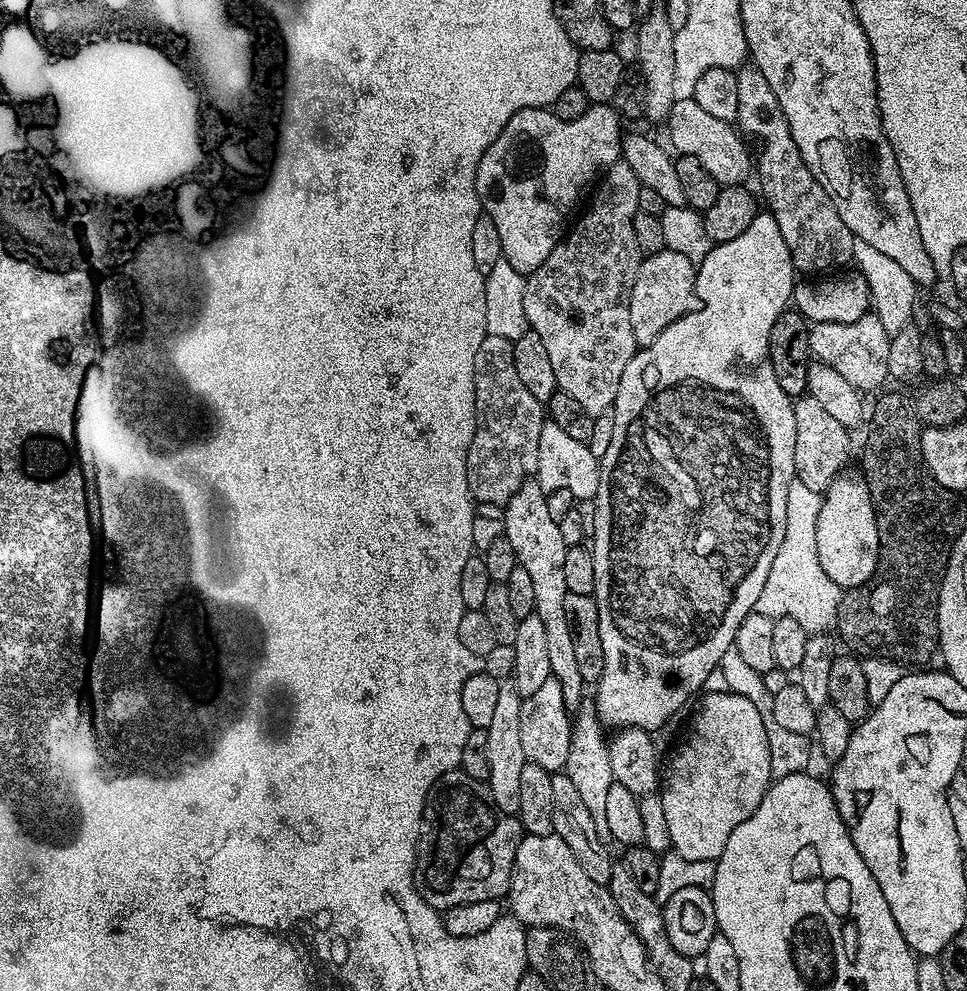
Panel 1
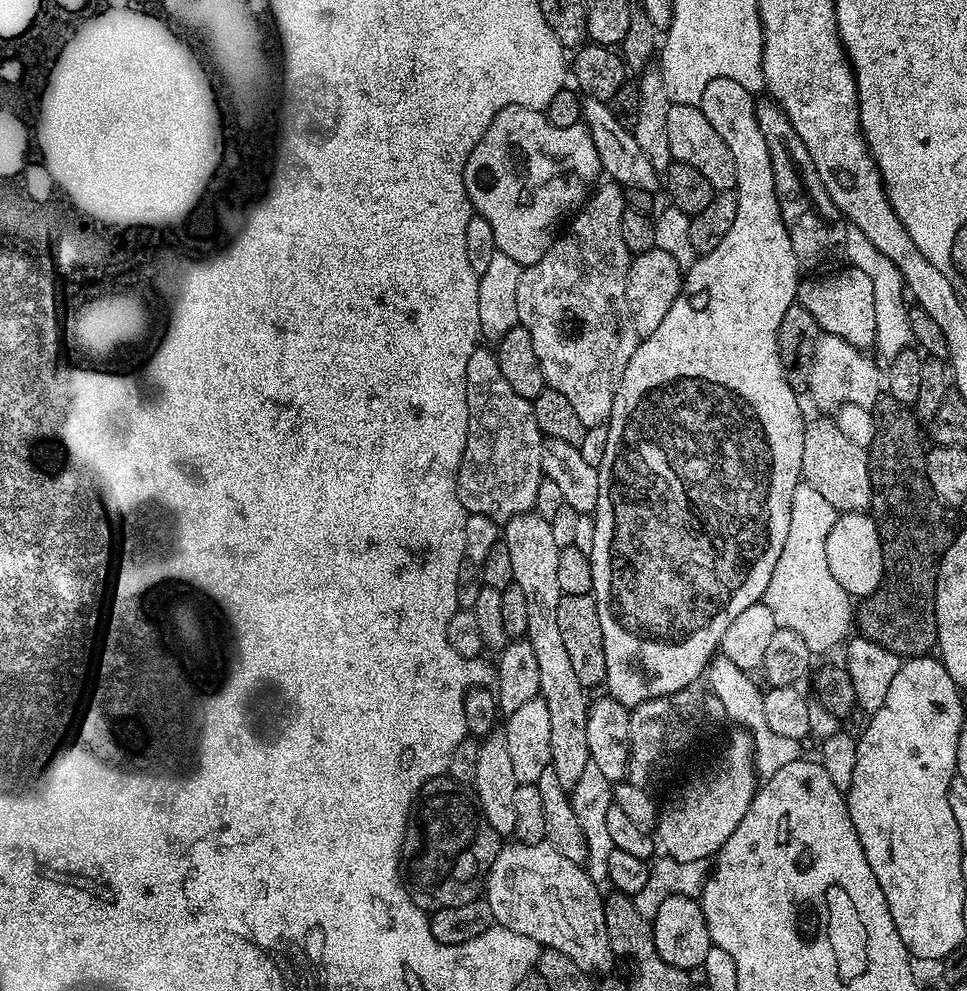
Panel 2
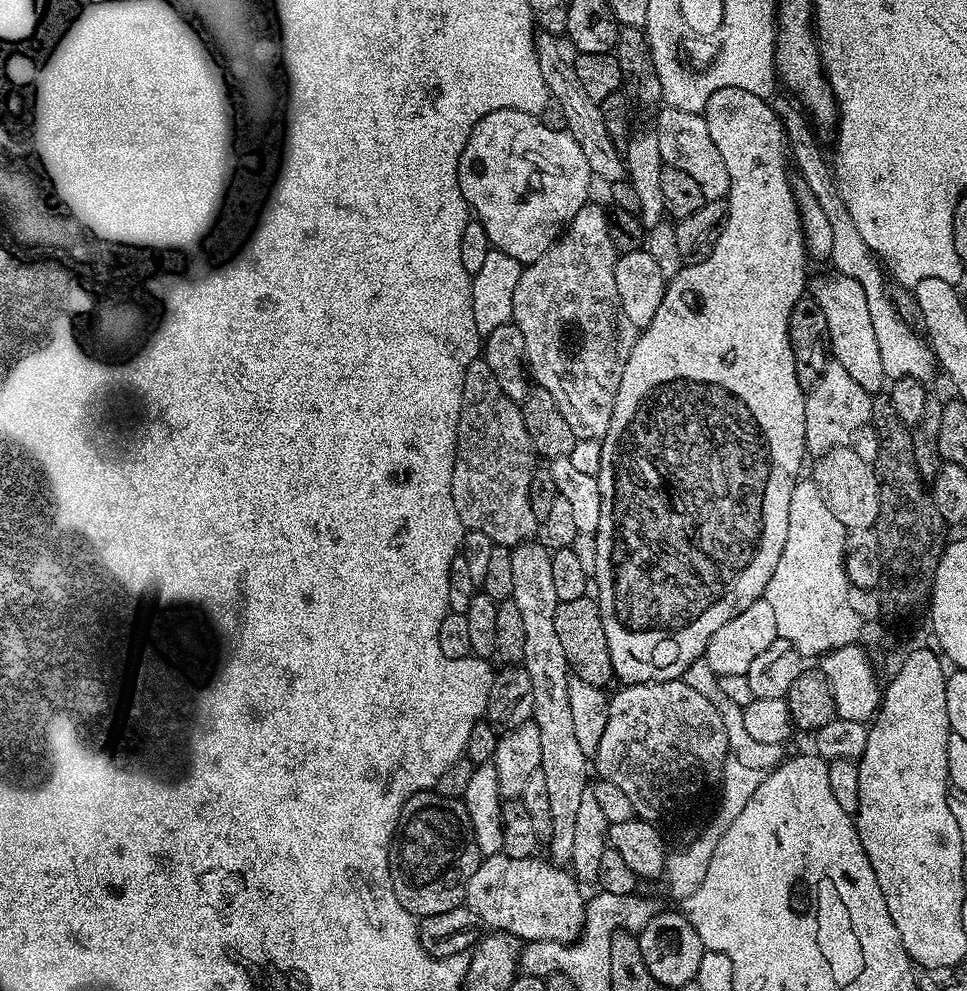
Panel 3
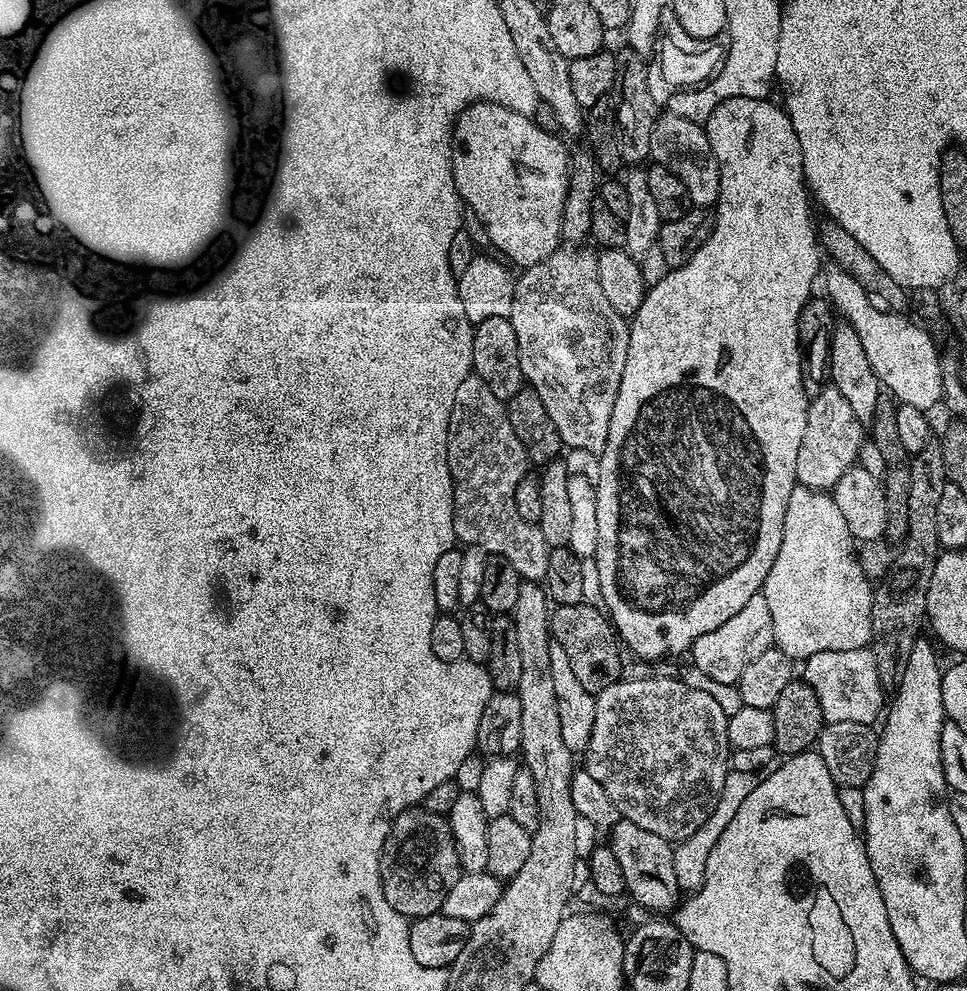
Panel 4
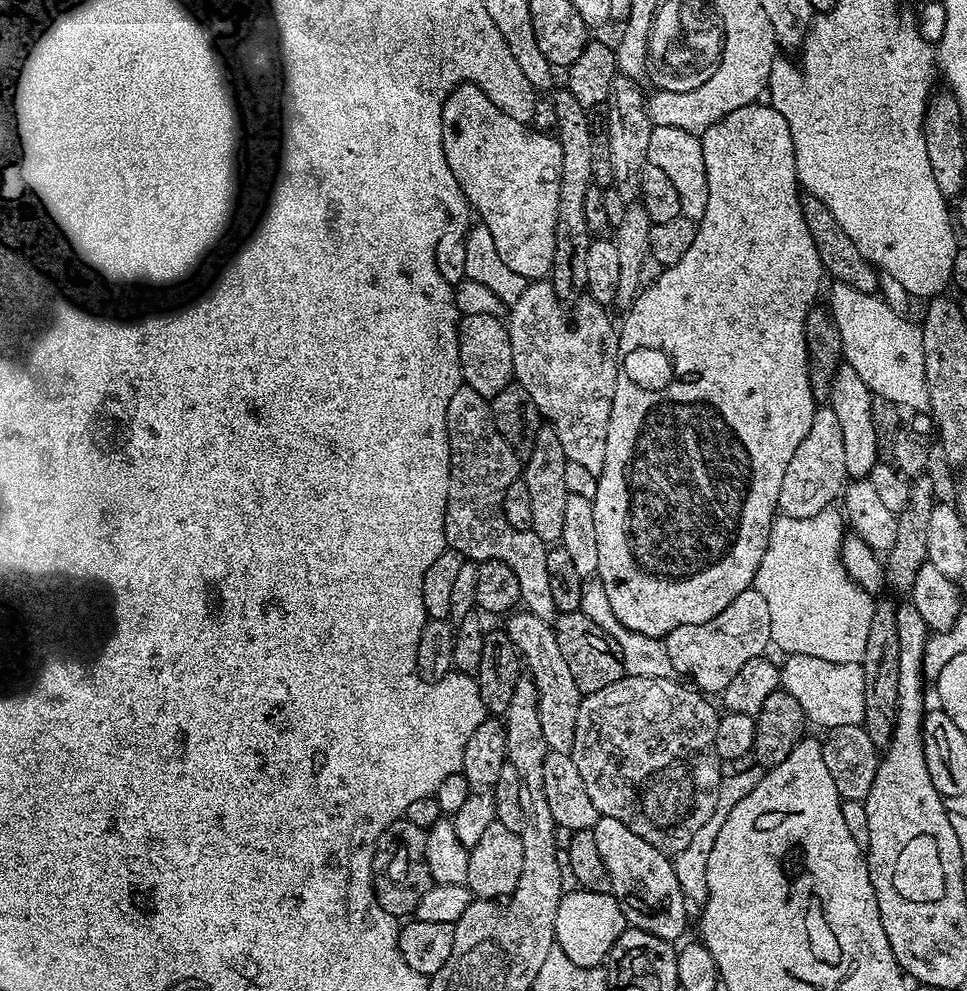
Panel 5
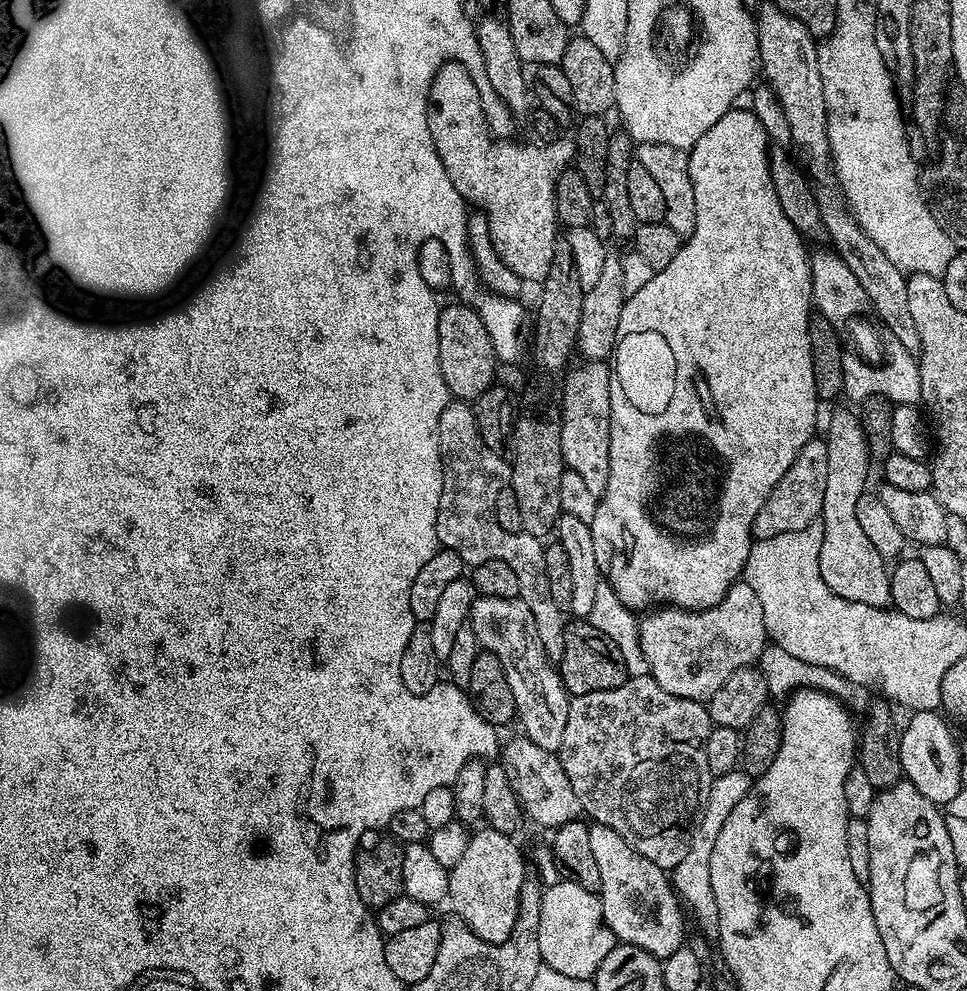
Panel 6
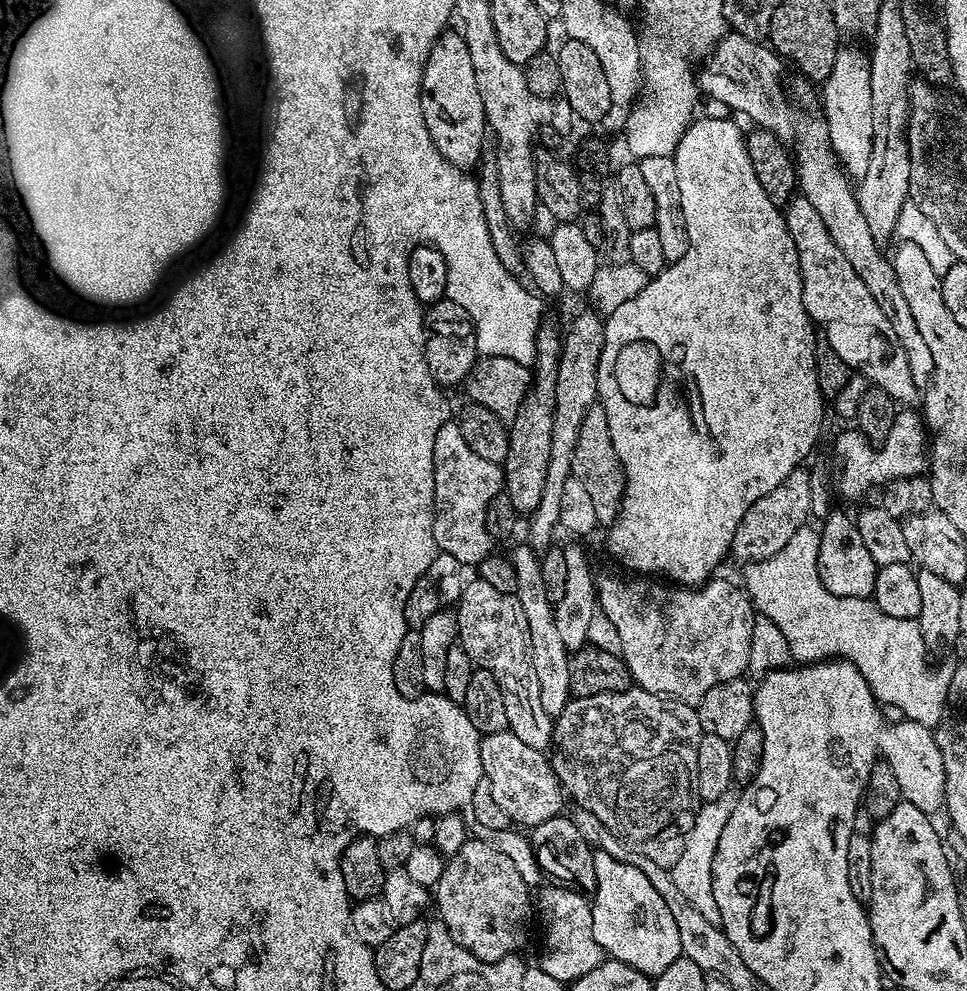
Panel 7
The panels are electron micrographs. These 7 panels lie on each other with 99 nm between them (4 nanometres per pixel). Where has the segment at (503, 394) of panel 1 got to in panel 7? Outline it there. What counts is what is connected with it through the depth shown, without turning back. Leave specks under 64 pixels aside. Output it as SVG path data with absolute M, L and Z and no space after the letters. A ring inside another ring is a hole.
M449 422L434 438L434 542L440 552L450 554L460 564L467 565L468 548L481 548L481 553L493 551L494 537L488 533L488 507L504 487L501 465L486 462L474 454L462 438L459 423ZM525 546L510 552L510 559L518 574L515 595L520 597L522 610L526 610L526 630L530 630L530 654L534 674L538 678L538 695L542 702L542 710L546 710L546 714L555 718L573 697L570 690L570 654L566 646L562 646L562 638L558 635L558 629L554 623L554 606L550 598L546 598L540 556L531 547Z

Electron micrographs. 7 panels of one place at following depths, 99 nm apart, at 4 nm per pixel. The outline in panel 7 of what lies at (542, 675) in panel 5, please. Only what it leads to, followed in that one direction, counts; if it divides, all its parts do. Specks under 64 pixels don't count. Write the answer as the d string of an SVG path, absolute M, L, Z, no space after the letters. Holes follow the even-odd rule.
M472 578L463 585L454 615L459 647L466 650L476 668L488 669L498 686L502 686L508 731L522 738L526 746L547 749L552 743L554 717L542 710L530 654L530 630L526 630L526 610L522 610L520 597L502 594L502 590L494 590L494 586Z

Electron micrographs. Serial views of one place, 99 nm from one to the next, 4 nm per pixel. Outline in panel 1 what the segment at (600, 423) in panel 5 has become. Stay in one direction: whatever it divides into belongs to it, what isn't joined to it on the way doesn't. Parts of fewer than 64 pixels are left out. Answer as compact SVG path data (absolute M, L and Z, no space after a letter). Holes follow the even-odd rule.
M617 162L610 165L595 185L596 197L585 210L584 217L576 225L571 225L560 244L554 246L550 258L546 258L546 262L542 262L542 266L538 266L538 270L525 279L524 302L528 327L540 335L542 344L546 346L546 354L550 354L556 387L570 394L570 398L579 402L582 410L593 418L615 405L622 370L626 370L630 358L638 350L634 330L630 330L630 294L634 290L634 278L642 259L638 238L634 238L634 218L640 211L641 187L638 174L634 174L628 164Z

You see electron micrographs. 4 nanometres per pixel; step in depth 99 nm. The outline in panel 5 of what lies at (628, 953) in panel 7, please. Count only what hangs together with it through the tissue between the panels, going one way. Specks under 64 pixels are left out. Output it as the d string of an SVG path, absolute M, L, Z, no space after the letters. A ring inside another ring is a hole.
M600 816L592 828L592 833L594 843L598 845L598 854L602 854L602 862L606 862L606 874L610 874L611 893L621 904L627 923L663 940L679 941L679 936L683 934L684 927L688 924L690 904L686 899L686 889L678 882L676 865L670 859L669 853L650 846L646 838L634 834L634 830L630 830L630 826L626 826L623 822L618 822L618 818Z

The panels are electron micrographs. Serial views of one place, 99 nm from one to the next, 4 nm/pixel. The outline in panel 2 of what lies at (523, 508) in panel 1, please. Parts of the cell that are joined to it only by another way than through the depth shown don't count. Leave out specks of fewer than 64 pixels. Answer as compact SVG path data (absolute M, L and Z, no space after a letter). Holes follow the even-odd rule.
M535 510L523 512L508 520L502 528L502 538L510 549L510 559L514 566L512 583L519 586L526 597L528 617L528 645L534 650L534 659L538 661L539 699L546 702L550 710L550 758L558 782L571 790L582 770L590 761L586 742L586 722L588 721L589 697L582 682L574 675L574 665L570 663L570 654L562 646L562 630L558 630L558 602L561 598L558 586L558 554L560 547L554 542L554 533L550 530L550 520L542 518Z

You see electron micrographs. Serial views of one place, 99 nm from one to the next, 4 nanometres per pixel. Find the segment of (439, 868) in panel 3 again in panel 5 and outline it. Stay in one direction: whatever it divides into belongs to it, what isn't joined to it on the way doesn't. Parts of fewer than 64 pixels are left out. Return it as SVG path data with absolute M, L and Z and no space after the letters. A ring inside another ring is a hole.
M403 818L393 822L377 838L372 863L372 885L378 906L382 906L386 914L397 918L411 917L416 911L420 895L429 888L428 865L424 862L425 839L425 829Z

